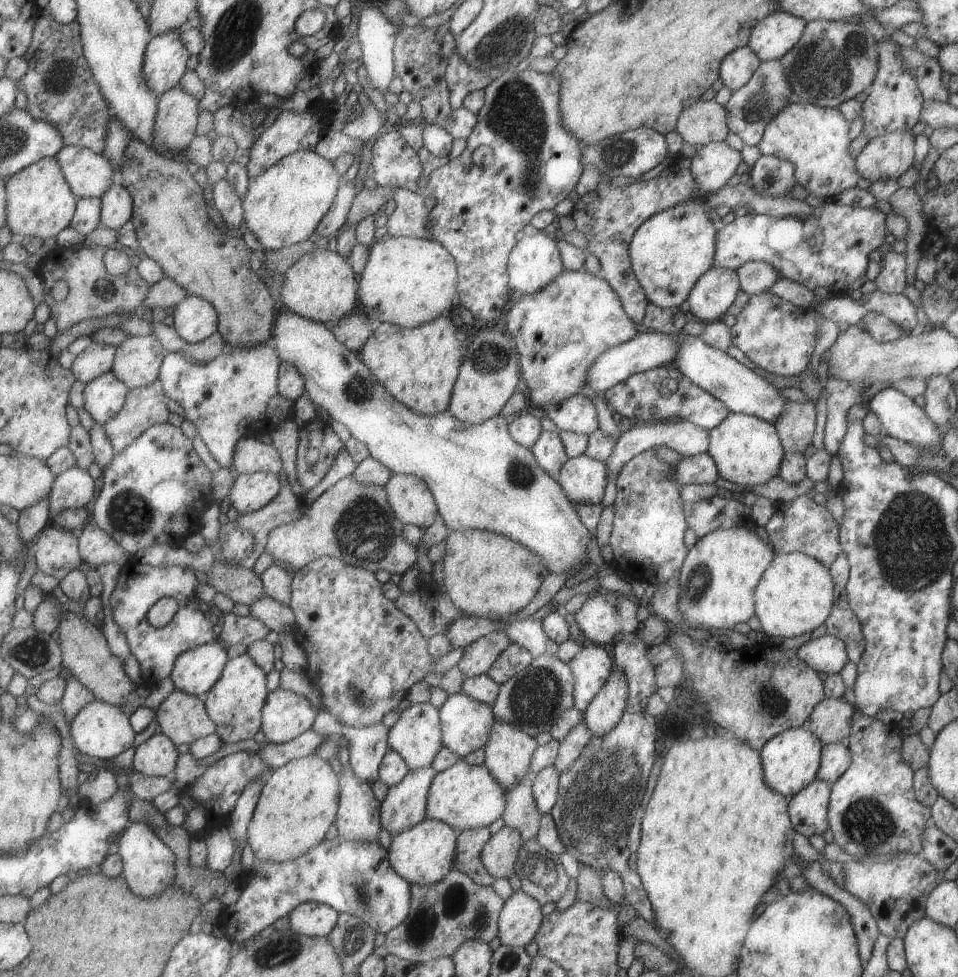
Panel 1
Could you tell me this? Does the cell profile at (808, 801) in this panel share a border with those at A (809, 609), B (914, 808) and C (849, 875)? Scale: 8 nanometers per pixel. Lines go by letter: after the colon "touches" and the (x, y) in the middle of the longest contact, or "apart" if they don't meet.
A: apart
B: touches (827, 807)
C: apart

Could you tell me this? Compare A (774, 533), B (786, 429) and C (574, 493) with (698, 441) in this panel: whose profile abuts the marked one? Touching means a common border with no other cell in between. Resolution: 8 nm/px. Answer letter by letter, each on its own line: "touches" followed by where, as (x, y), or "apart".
A: apart
B: apart
C: touches (605, 470)

